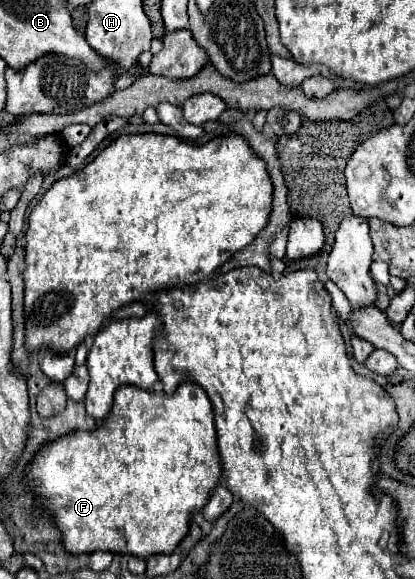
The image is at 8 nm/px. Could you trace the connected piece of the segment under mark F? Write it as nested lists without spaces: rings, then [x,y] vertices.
[[[182,383],[172,395],[156,395],[136,385],[122,385],[116,389],[108,417],[94,431],[76,429],[42,443],[26,469],[26,487],[36,505],[50,513],[62,535],[64,551],[68,555],[110,551],[134,557],[172,553],[186,537],[192,513],[208,503],[210,491],[222,475],[212,413],[208,395],[192,383]]]

